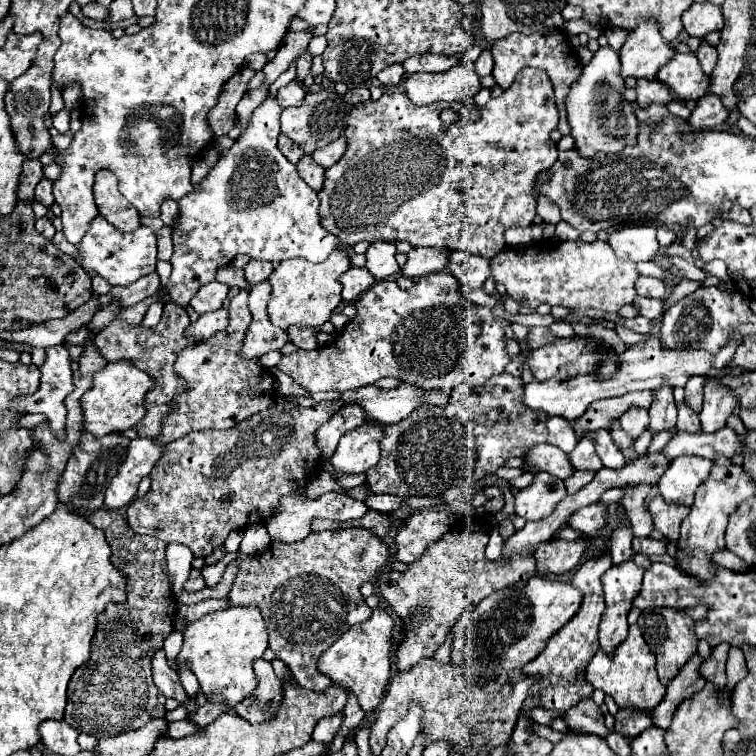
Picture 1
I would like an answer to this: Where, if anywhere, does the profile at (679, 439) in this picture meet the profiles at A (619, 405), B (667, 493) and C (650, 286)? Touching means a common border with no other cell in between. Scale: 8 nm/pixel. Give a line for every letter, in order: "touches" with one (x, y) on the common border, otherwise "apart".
A: apart
B: touches (693, 455)
C: apart

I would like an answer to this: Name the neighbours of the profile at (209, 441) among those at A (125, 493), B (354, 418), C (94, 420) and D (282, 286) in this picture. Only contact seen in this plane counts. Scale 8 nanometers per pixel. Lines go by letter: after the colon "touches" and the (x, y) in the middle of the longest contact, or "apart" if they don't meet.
A: touches (157, 460)
B: touches (326, 421)
C: apart
D: apart

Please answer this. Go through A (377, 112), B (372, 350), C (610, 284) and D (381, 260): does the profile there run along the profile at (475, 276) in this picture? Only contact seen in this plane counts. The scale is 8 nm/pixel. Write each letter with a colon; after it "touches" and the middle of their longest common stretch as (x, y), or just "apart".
A: touches (470, 253)
B: touches (453, 276)
C: touches (489, 267)
D: apart

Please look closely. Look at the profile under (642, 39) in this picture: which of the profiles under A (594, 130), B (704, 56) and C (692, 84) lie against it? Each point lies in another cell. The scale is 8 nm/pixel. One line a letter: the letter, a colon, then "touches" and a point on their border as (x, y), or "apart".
A: touches (620, 66)
B: apart
C: touches (664, 65)

